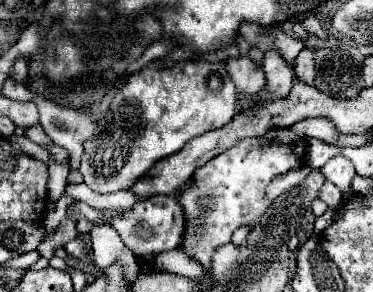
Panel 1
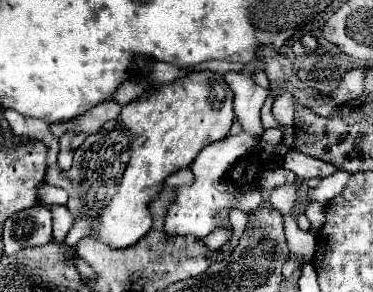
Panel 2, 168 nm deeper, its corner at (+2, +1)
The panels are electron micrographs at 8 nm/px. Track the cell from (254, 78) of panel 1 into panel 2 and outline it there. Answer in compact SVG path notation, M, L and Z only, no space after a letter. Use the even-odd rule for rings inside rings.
M227 72L225 82L229 84L229 88L235 94L235 100L233 100L235 120L243 126L243 130L249 136L259 140L265 132L261 118L259 118L259 110L261 110L269 92L265 88L257 86L251 80L251 76L247 76L243 72Z

